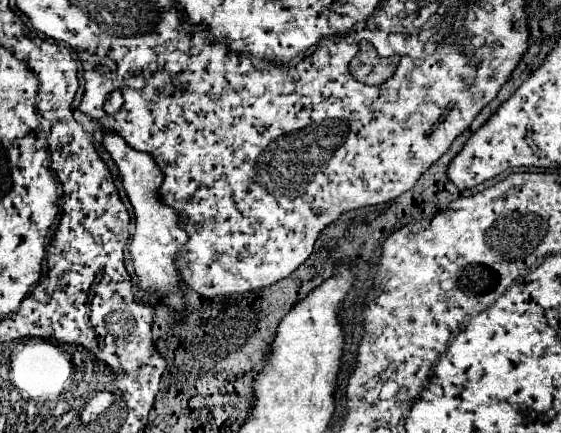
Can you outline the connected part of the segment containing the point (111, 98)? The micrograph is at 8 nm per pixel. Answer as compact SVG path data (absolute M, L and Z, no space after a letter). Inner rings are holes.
M114 89L114 91L108 95L106 103L104 103L104 113L106 113L106 115L114 115L114 113L118 113L118 111L122 109L122 105L124 105L122 93L120 93L120 89Z

